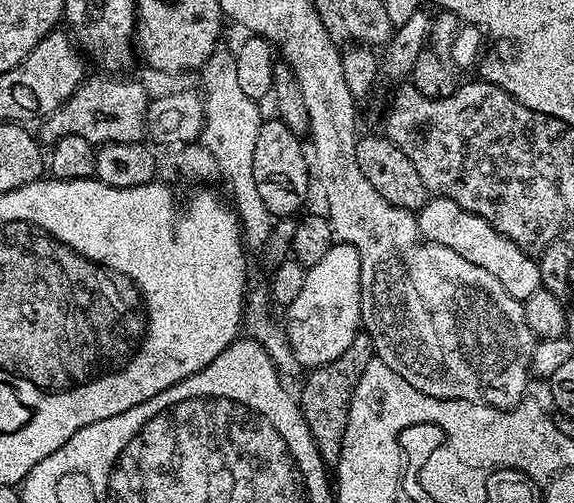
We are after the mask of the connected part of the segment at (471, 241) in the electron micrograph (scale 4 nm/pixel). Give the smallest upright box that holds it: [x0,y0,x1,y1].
[415,197,542,300]

